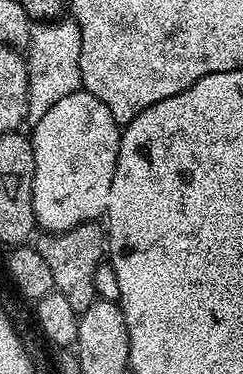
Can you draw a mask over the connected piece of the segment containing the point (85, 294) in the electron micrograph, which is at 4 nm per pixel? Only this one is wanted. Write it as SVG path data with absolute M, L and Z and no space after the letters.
M86 221L84 225L78 225L64 233L44 232L42 236L34 242L33 248L49 266L55 292L65 295L66 301L73 306L75 313L84 313L97 300L93 275L96 274L97 267L105 261L104 226L95 221Z

